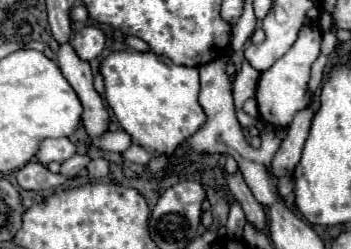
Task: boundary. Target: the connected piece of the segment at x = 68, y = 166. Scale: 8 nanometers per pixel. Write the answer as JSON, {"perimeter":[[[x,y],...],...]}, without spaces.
{"perimeter":[[[85,152],[85,154],[73,154],[69,160],[65,160],[61,164],[61,174],[65,176],[75,176],[79,174],[87,164],[91,162],[91,156]]]}

